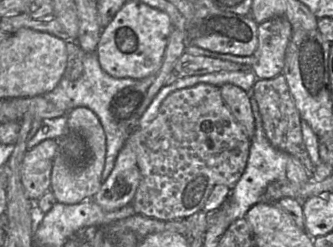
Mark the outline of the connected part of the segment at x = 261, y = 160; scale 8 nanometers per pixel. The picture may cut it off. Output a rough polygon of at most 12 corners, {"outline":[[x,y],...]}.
{"outline":[[256,100],[244,172],[225,203],[228,226],[286,179],[289,154],[265,135]]}

